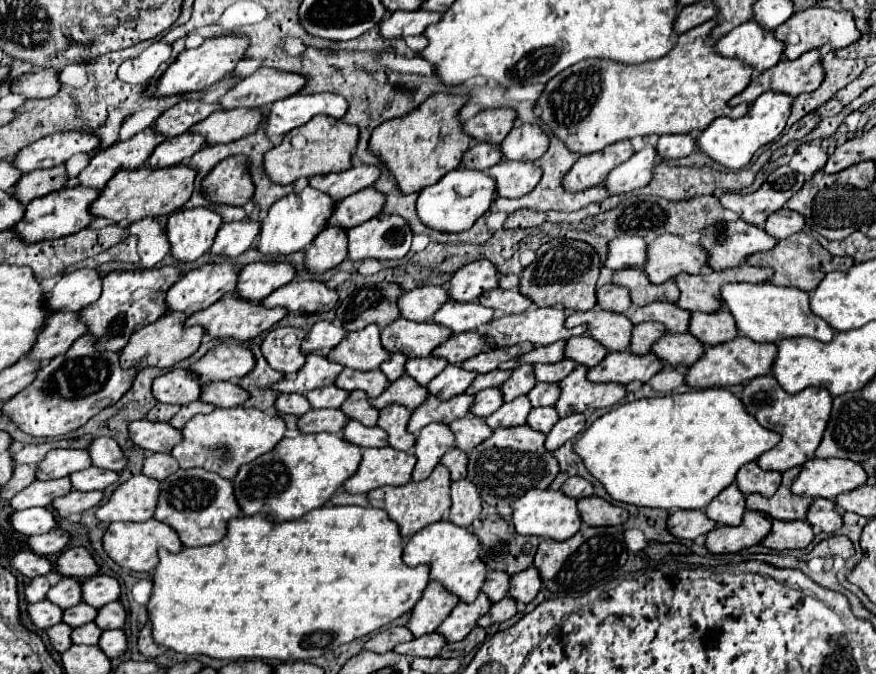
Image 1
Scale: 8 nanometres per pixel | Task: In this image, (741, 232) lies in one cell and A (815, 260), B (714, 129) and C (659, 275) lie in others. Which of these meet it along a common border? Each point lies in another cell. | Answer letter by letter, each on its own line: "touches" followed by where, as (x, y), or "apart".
A: touches (760, 251)
B: apart
C: touches (706, 253)

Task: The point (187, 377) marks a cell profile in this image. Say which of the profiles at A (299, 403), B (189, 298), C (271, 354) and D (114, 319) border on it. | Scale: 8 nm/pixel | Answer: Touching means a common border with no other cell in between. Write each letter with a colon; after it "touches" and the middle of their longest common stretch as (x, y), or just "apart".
A: apart
B: apart
C: apart
D: apart

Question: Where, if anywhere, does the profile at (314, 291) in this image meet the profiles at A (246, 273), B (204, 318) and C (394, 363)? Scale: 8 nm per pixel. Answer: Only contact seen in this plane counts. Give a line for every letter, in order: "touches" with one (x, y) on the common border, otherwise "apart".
A: touches (279, 288)
B: touches (275, 306)
C: apart

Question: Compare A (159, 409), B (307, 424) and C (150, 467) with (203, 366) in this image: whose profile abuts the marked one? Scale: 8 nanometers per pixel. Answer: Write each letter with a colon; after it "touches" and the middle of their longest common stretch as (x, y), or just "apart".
A: apart
B: apart
C: apart

